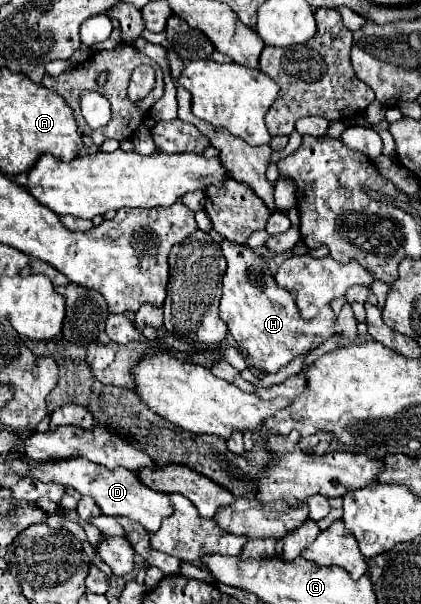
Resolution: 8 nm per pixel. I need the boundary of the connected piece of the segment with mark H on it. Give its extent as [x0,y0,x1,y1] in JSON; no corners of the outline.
[219,240,335,372]

